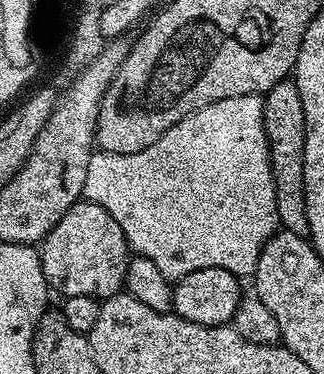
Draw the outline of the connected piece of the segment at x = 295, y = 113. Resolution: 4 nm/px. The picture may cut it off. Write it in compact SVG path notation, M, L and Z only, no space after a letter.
M286 79L275 83L263 94L263 127L269 140L269 162L275 183L275 207L280 228L308 238L307 195L303 183L303 147L305 146L305 120L303 99L297 90L297 82Z

